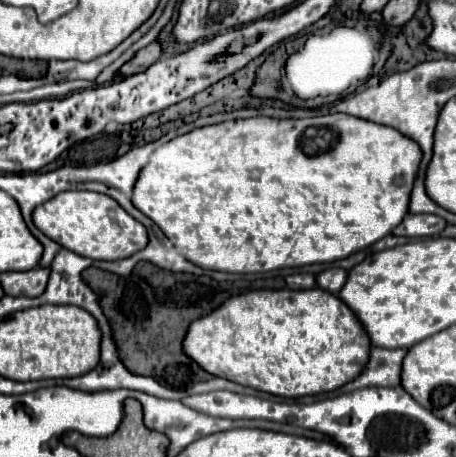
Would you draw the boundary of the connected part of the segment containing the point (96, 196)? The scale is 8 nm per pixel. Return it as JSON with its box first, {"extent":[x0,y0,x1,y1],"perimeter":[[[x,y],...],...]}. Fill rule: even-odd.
{"extent":[33,192,147,260],"perimeter":[[[63,192],[39,204],[33,210],[33,224],[59,246],[91,258],[91,260],[119,260],[147,246],[147,230],[141,222],[127,216],[125,210],[105,194],[99,192]]]}

